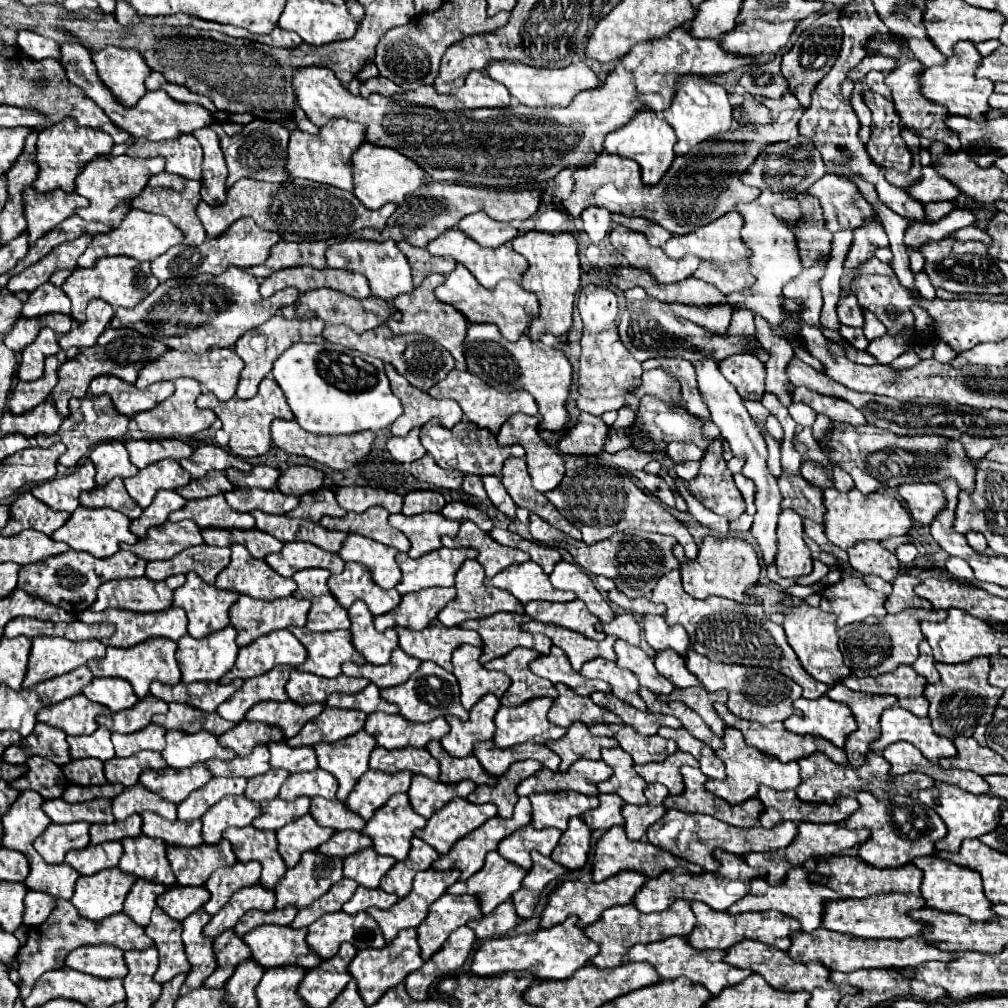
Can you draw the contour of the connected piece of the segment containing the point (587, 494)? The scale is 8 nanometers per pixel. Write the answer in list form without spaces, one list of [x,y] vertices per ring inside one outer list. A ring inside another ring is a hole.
[[[594,466],[594,478],[562,478],[556,490],[546,492],[546,498],[558,508],[558,512],[570,520],[580,532],[586,544],[600,542],[618,530],[646,530],[674,536],[690,560],[696,558],[698,546],[690,536],[688,528],[676,520],[654,496],[644,494],[630,476],[610,474],[606,468]]]

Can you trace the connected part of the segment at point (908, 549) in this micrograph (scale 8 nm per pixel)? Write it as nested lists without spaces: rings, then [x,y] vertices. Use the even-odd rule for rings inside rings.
[[[902,544],[896,548],[896,556],[902,564],[910,564],[916,558],[916,546],[914,544]]]

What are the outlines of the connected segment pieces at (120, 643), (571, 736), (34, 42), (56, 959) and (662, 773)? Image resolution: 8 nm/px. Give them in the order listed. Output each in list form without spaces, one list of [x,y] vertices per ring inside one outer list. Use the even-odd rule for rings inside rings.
[[[170,608],[162,614],[130,614],[124,610],[94,612],[92,622],[114,624],[116,632],[104,644],[114,648],[132,648],[150,638],[170,638],[178,642],[186,634],[186,614],[182,608]]]
[[[574,722],[560,740],[548,740],[546,746],[562,758],[560,772],[566,772],[568,766],[572,766],[580,758],[598,760],[602,748],[616,748],[618,742],[614,738],[594,736],[590,734],[586,724]]]
[[[18,32],[18,46],[24,50],[24,54],[28,54],[34,60],[42,60],[42,58],[56,58],[58,60],[58,44],[54,40],[42,38],[34,32]]]
[[[56,898],[56,906],[50,912],[48,920],[44,924],[40,924],[38,928],[34,928],[34,932],[30,934],[28,942],[22,946],[22,952],[18,952],[18,974],[20,974],[20,998],[28,998],[32,986],[38,982],[38,978],[48,972],[48,970],[58,970],[64,968],[64,958],[78,946],[86,946],[86,944],[108,944],[108,946],[116,946],[124,952],[128,950],[146,950],[150,948],[154,942],[150,942],[150,938],[146,938],[144,928],[136,926],[134,922],[130,922],[130,918],[126,918],[124,912],[102,918],[98,922],[86,922],[86,918],[78,918],[78,912],[74,910],[70,900],[64,898]]]
[[[674,752],[670,754],[664,762],[650,762],[650,764],[642,764],[642,766],[634,766],[634,770],[646,780],[646,782],[660,782],[668,788],[668,792],[672,796],[680,794],[684,790],[682,786],[682,776],[680,776],[680,766],[688,764],[688,766],[698,766],[698,762],[686,754],[686,752]]]

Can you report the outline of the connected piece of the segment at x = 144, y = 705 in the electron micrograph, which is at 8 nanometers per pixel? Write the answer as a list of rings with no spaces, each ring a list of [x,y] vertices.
[[[150,696],[150,698],[146,698],[146,702],[138,702],[138,706],[130,708],[130,710],[122,710],[122,712],[118,712],[118,714],[114,714],[114,716],[100,715],[98,717],[107,718],[111,726],[111,728],[108,729],[114,730],[114,732],[120,732],[120,734],[132,734],[132,732],[136,732],[136,730],[144,730],[144,728],[150,724],[150,718],[152,718],[154,714],[158,714],[158,712],[166,712],[166,710],[168,710],[168,704],[166,704],[166,702],[158,702],[156,698]]]

